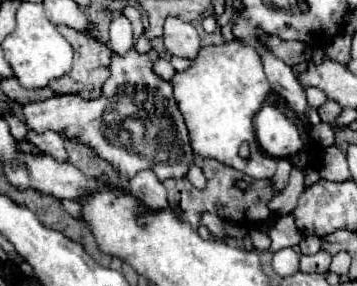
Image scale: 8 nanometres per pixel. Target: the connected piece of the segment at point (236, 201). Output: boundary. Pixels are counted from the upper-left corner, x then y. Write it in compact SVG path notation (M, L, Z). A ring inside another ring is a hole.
M203 160L203 174L207 178L207 188L205 190L197 190L193 188L193 184L187 178L179 178L179 180L165 180L165 188L169 192L169 206L179 206L183 212L183 218L189 220L195 228L199 226L201 220L201 212L213 212L223 220L235 220L237 224L243 226L253 226L253 224L261 224L271 210L267 208L267 202L275 196L275 192L271 190L271 182L269 180L249 180L241 170L235 170L227 164L221 164L217 160ZM245 180L251 186L247 190L241 190L235 186L235 182Z

